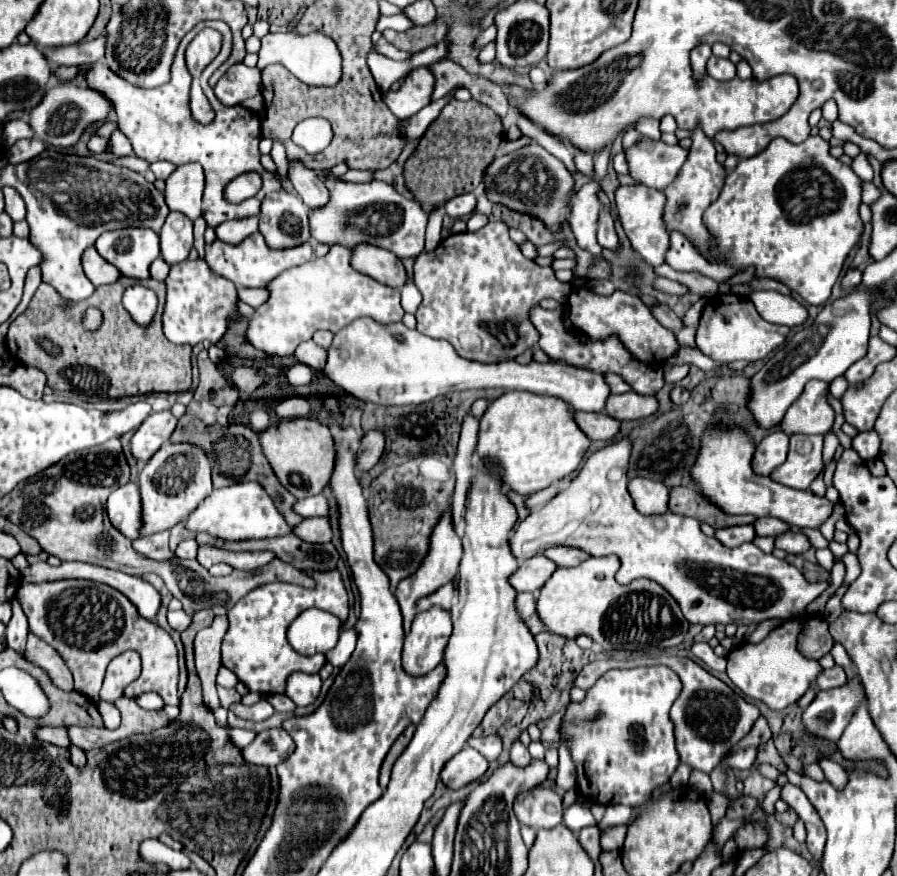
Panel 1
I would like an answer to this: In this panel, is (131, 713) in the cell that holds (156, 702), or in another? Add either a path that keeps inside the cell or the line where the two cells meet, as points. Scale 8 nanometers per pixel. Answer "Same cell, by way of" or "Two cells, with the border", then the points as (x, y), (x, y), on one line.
Two cells, with the border (135, 698), (137, 704), (142, 709), (150, 711), (160, 710)

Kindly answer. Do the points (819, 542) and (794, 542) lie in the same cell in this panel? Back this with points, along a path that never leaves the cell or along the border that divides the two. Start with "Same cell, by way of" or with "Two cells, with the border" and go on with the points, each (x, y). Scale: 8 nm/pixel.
Two cells, with the border (791, 531), (793, 531), (793, 533), (799, 532), (807, 535), (813, 547)

